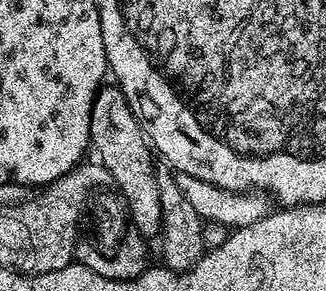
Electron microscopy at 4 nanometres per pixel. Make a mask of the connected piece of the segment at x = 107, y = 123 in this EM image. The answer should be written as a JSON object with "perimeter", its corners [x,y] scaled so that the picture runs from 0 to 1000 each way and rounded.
{"perimeter":[[[337,285],[304,306],[282,354],[276,491],[285,522],[301,522],[298,550],[322,574],[328,612],[340,625],[350,619],[353,643],[374,660],[374,677],[387,687],[387,718],[399,729],[402,766],[411,770],[402,777],[451,821],[482,818],[497,784],[497,729],[491,725],[491,656],[479,629],[479,540],[445,457],[436,454],[436,430],[417,409],[405,368],[393,368],[393,340],[359,289]]]}

